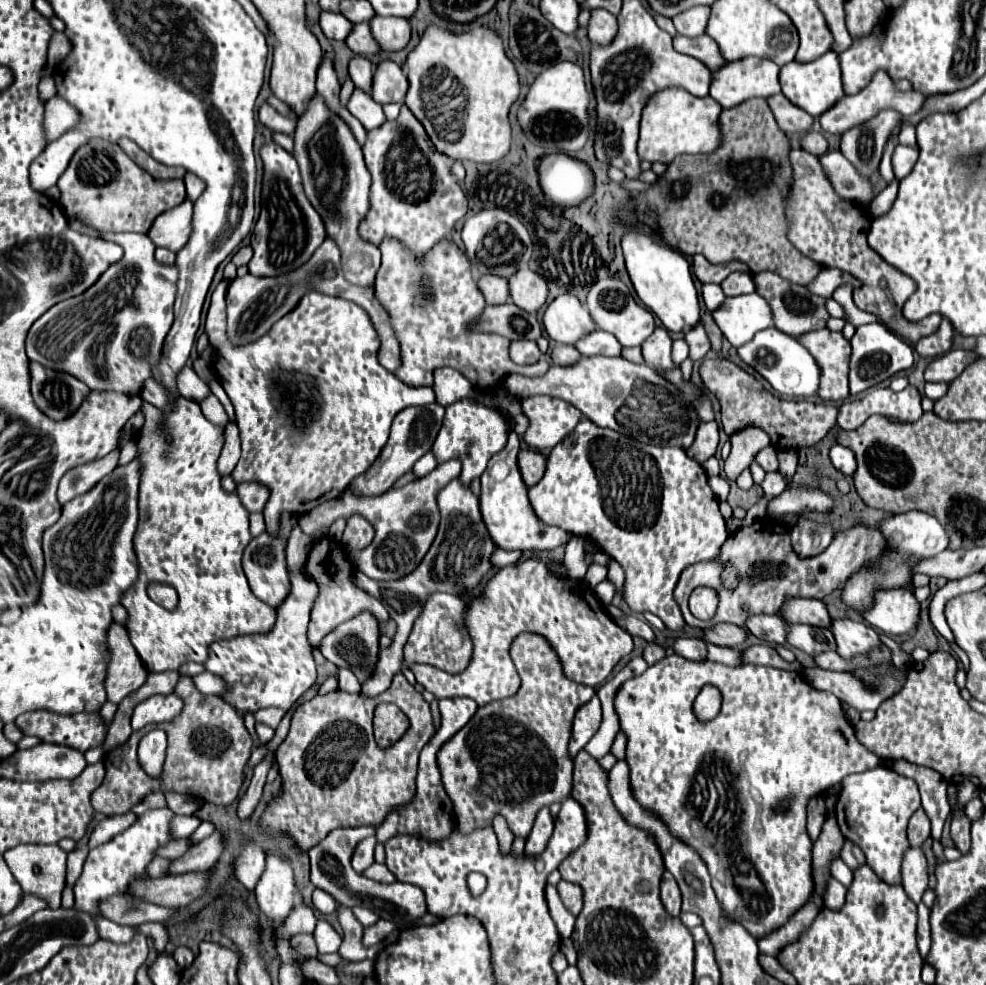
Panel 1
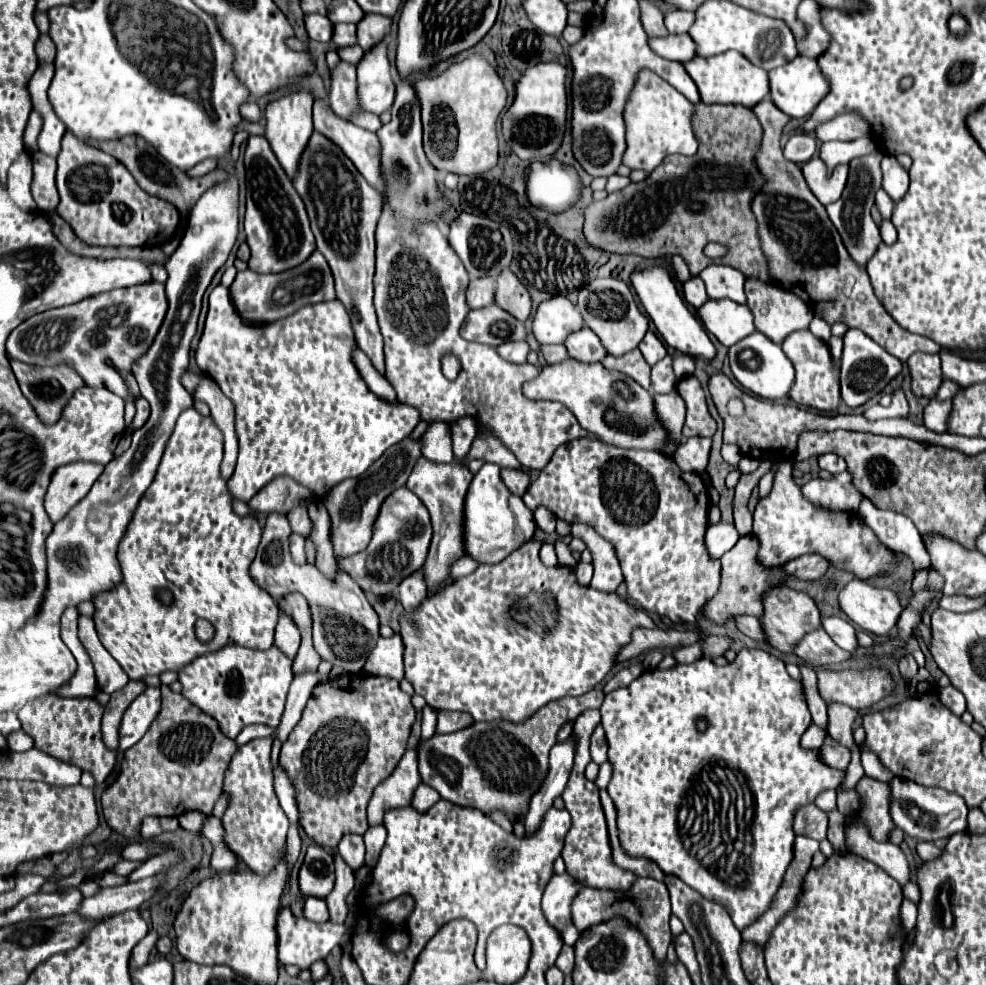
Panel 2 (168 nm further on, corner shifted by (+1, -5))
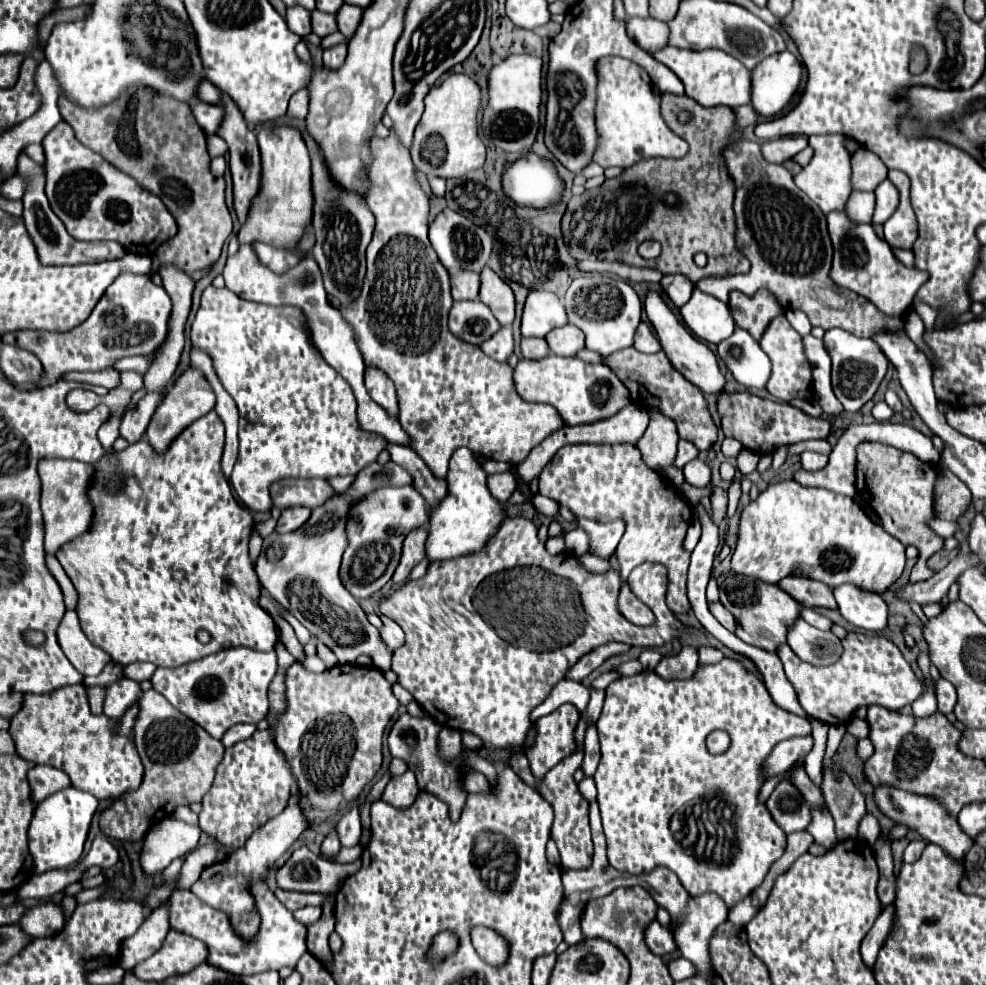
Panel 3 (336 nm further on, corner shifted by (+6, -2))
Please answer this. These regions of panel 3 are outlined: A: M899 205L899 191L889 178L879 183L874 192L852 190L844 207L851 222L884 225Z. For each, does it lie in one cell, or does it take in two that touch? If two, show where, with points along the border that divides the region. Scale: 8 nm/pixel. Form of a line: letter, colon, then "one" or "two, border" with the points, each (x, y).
A: two, border (874, 191), (875, 201), (871, 223)

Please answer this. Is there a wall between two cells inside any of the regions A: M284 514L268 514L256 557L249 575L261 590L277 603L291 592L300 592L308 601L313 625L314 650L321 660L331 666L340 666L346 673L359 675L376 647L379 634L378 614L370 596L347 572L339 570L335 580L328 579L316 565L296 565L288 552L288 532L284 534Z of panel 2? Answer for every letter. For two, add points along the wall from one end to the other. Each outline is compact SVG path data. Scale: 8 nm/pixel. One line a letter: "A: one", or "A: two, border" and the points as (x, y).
A: one

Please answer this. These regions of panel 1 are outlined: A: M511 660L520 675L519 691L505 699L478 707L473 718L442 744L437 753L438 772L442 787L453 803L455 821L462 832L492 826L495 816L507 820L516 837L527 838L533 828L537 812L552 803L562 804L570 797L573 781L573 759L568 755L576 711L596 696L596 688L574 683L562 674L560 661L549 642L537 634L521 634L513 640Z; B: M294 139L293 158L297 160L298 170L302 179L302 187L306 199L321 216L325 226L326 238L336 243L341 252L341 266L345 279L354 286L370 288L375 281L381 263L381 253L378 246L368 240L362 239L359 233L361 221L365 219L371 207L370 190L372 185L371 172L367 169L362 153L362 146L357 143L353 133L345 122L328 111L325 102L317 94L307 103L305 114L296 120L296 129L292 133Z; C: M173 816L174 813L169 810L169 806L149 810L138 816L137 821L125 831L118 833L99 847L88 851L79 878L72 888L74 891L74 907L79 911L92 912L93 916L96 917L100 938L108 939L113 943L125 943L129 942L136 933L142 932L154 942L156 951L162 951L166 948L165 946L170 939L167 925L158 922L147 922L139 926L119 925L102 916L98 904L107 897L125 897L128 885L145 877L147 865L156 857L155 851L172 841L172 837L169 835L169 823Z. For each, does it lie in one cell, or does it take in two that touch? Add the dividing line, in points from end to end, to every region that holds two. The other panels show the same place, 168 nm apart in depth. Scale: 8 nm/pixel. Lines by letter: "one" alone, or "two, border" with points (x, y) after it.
A: one
B: one
C: one

